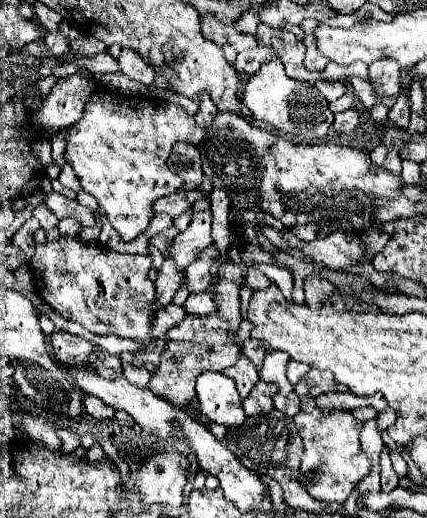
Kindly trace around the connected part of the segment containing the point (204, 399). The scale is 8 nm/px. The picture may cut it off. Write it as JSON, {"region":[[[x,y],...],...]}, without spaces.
{"region":[[[203,372],[197,378],[197,400],[201,412],[217,424],[241,426],[245,422],[245,412],[241,406],[241,396],[231,378],[221,372]]]}

